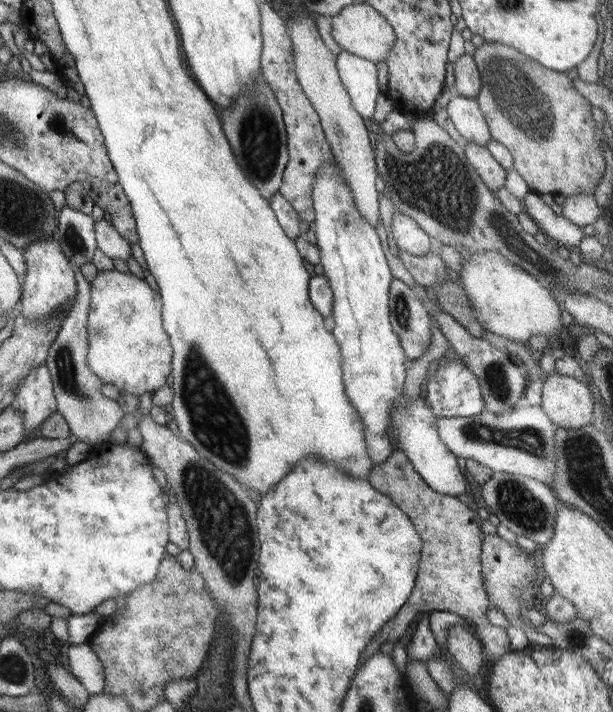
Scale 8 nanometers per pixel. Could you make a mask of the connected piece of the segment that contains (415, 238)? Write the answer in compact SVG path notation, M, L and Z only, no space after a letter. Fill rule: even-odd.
M396 210L392 221L392 234L398 247L402 247L413 256L428 256L435 244L431 236L409 216Z

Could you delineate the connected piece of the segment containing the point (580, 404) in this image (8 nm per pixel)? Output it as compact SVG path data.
M553 372L543 381L542 388L540 407L559 428L578 429L593 423L595 400L584 383Z

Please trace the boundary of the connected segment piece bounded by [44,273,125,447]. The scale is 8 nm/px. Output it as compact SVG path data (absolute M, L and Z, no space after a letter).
M78 273L76 280L78 286L76 302L69 308L70 312L66 314L66 318L61 323L60 331L49 348L44 365L49 369L53 380L57 412L66 419L71 436L75 436L76 441L98 447L104 442L108 442L112 430L120 426L120 420L125 412L116 400L110 400L102 394L103 382L88 368L89 338L87 329L92 287L82 274Z

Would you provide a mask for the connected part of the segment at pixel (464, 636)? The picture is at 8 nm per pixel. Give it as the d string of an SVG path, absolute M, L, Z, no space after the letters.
M456 623L449 628L447 634L448 654L456 660L456 664L469 674L474 676L485 666L480 641L478 641L465 623Z

